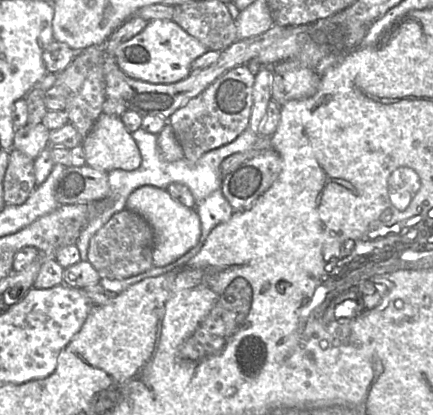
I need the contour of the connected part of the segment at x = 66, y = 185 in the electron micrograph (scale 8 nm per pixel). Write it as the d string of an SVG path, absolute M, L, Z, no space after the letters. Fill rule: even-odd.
M87 164L65 166L61 172L54 195L62 204L89 204L104 200L109 194L107 173Z

